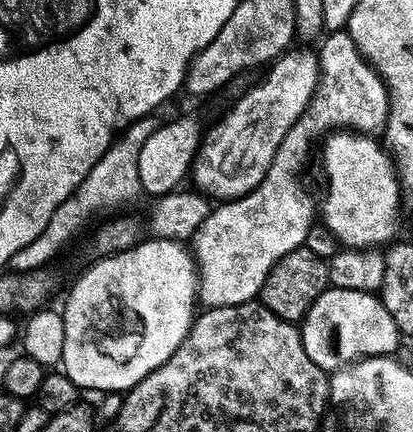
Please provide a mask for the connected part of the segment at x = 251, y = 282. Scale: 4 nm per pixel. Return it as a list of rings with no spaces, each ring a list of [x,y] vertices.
[[[348,31],[328,33],[320,41],[317,61],[321,67],[321,77],[315,94],[305,113],[295,122],[295,126],[287,130],[287,138],[279,142],[279,150],[275,150],[275,158],[271,158],[271,166],[263,182],[259,182],[259,186],[255,186],[255,190],[251,190],[246,196],[218,203],[210,211],[207,219],[201,223],[197,233],[191,237],[191,251],[199,277],[197,294],[200,303],[205,308],[245,304],[249,300],[257,300],[270,270],[287,254],[291,254],[296,248],[304,245],[309,232],[315,226],[315,220],[313,220],[315,204],[313,208],[313,196],[309,193],[304,180],[305,167],[308,166],[309,155],[313,152],[313,140],[319,139],[320,141],[322,137],[334,130],[377,134],[384,129],[389,117],[389,92],[381,81],[380,74],[362,58],[361,52],[355,46]]]

